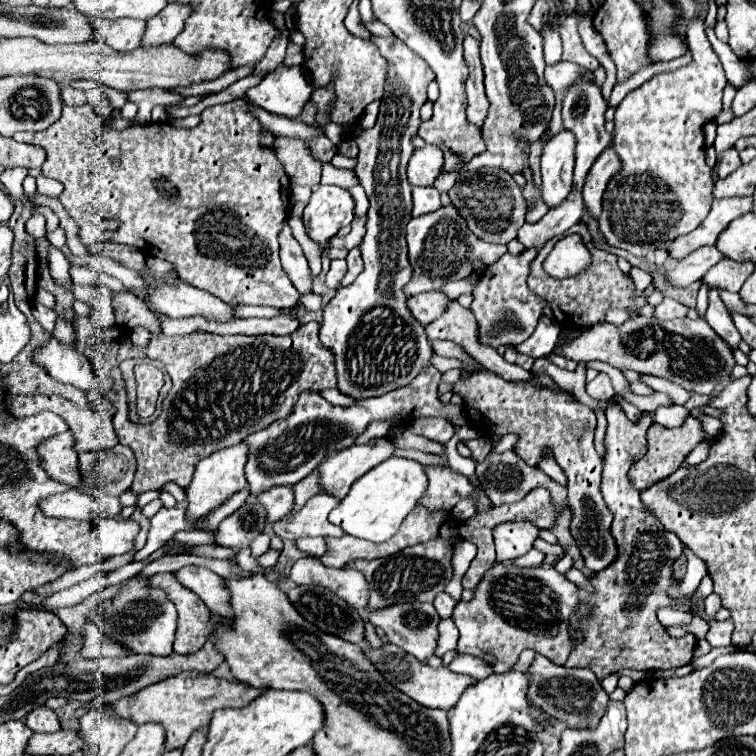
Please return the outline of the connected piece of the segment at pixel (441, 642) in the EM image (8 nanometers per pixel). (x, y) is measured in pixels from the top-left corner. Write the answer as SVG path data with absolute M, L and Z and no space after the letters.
M452 618L448 620L440 620L440 638L438 638L438 652L435 652L437 657L442 657L446 650L456 650L456 642L458 642L458 628L452 622Z

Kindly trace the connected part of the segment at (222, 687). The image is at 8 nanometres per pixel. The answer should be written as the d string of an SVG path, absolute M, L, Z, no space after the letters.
M182 672L178 676L172 676L172 678L166 678L166 680L160 680L152 686L146 686L140 692L126 696L126 698L114 702L114 704L108 704L108 706L118 716L130 718L136 724L146 724L146 722L164 724L164 728L166 728L166 750L174 750L174 748L182 748L188 742L188 738L194 730L206 728L216 710L244 708L264 692L266 692L266 688L254 688L254 686L248 686L248 684L240 684L236 680L216 678L212 674Z

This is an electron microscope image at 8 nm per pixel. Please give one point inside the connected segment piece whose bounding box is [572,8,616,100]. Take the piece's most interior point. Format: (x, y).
(592, 40)

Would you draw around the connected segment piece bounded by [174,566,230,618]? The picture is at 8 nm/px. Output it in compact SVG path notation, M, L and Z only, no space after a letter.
M184 566L174 576L192 592L196 592L212 614L218 614L222 618L230 618L230 604L228 604L228 592L222 584L222 578L206 568L198 566Z

